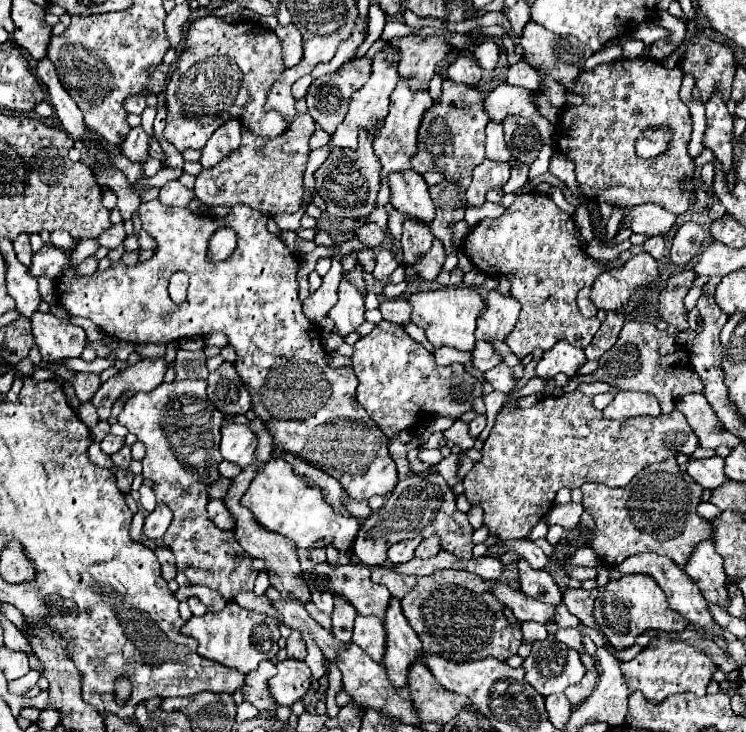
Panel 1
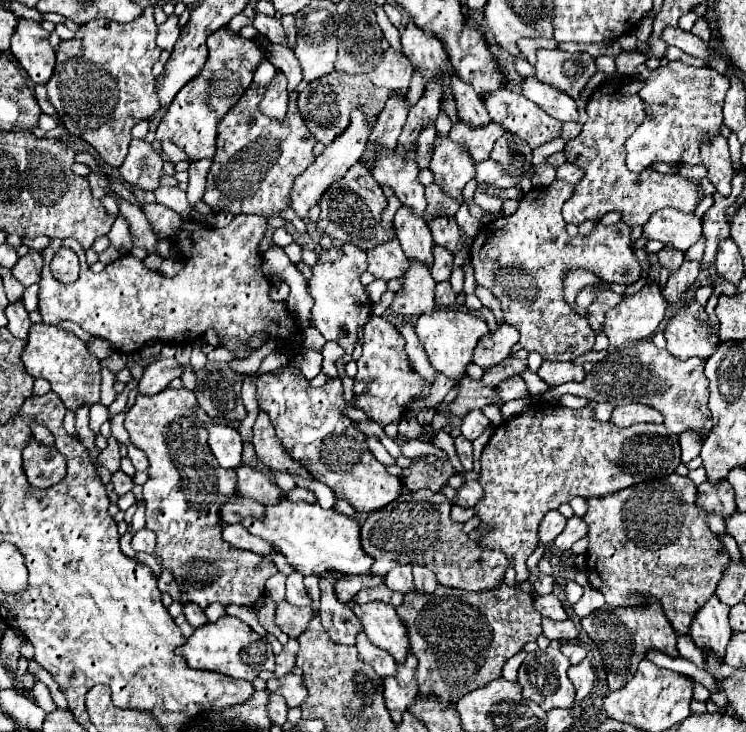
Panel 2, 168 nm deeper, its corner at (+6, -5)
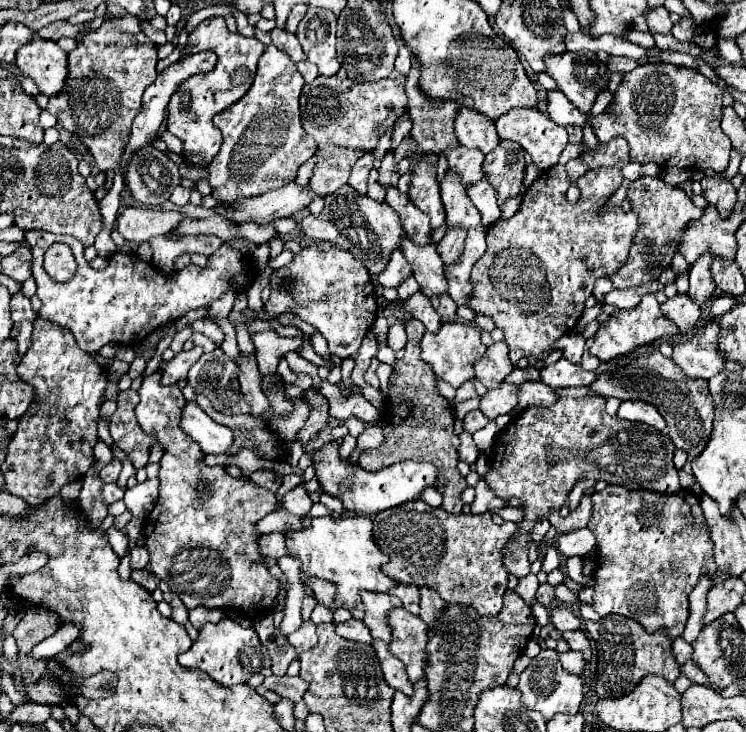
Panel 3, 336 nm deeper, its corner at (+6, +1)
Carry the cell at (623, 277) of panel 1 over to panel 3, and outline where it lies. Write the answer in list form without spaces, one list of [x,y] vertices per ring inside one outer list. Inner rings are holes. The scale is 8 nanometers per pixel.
[[[645,295],[639,307],[629,309],[629,311],[615,311],[605,327],[601,327],[595,335],[595,343],[591,345],[591,355],[597,357],[601,363],[613,361],[617,357],[629,355],[641,345],[651,345],[655,341],[671,341],[677,335],[677,327],[669,325],[669,319],[661,313],[659,303],[655,295]]]

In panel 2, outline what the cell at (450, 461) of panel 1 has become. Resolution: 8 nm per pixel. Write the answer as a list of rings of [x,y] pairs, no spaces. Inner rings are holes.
[[[473,479],[465,481],[459,489],[457,489],[457,495],[455,495],[455,503],[461,505],[461,507],[475,507],[477,499],[481,497],[481,485]]]

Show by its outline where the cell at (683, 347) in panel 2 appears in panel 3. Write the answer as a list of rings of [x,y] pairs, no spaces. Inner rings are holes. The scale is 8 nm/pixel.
[[[707,323],[707,331],[695,333],[687,343],[673,345],[673,361],[691,379],[709,381],[723,369],[721,353],[717,353],[717,323]]]

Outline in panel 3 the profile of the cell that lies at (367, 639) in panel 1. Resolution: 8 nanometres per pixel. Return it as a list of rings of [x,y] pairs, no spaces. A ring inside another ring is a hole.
[[[375,641],[373,647],[377,649],[377,657],[379,657],[379,661],[381,661],[381,669],[383,669],[383,677],[385,677],[385,681],[387,681],[387,685],[411,697],[411,695],[413,695],[413,683],[407,679],[405,665],[389,651],[387,643]]]

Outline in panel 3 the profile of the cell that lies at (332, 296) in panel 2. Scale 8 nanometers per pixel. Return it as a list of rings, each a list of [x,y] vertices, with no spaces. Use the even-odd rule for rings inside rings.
[[[313,243],[303,247],[299,253],[293,253],[289,265],[275,269],[269,277],[271,297],[265,303],[265,311],[271,317],[277,317],[285,311],[299,315],[305,323],[311,323],[327,339],[331,355],[347,359],[353,355],[363,337],[371,331],[377,315],[377,295],[365,267],[345,249],[339,249],[331,243]]]

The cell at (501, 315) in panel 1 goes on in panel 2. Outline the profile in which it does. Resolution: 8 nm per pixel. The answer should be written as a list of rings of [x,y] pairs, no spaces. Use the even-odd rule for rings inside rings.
[[[497,323],[495,331],[489,331],[483,339],[477,341],[473,363],[477,363],[481,369],[489,369],[501,363],[501,359],[509,357],[509,351],[517,343],[517,339],[519,339],[517,327],[509,323]]]

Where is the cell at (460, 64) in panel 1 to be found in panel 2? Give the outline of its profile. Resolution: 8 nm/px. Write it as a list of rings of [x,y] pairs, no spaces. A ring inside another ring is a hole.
[[[453,73],[451,89],[453,89],[453,99],[455,99],[457,113],[459,113],[461,121],[465,121],[473,127],[479,127],[479,125],[485,125],[485,123],[491,121],[489,113],[485,111],[483,101],[479,99],[479,95],[471,87],[471,83],[465,83],[461,77],[457,77]]]

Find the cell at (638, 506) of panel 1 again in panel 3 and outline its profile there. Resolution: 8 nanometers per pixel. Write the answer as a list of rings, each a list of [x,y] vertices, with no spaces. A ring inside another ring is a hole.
[[[607,485],[603,491],[591,495],[593,515],[589,529],[597,537],[597,569],[595,569],[595,603],[593,609],[599,617],[623,615],[641,623],[649,633],[665,629],[669,639],[675,639],[683,633],[689,617],[689,593],[701,577],[701,567],[707,565],[713,581],[725,581],[727,577],[717,579],[713,573],[713,541],[709,529],[705,527],[705,517],[701,513],[699,499],[693,493],[681,491],[673,497],[661,497],[659,493],[649,491],[629,491],[619,485]]]

